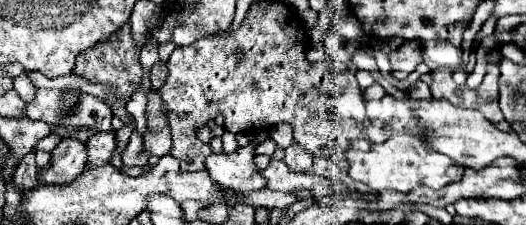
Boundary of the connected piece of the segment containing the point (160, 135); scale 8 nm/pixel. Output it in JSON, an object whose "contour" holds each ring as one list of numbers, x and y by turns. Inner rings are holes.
{"contour":[[150,90,146,116,148,116,148,132,144,134,144,152,150,156,164,156,172,148,170,128,162,114,162,98,158,90]]}

